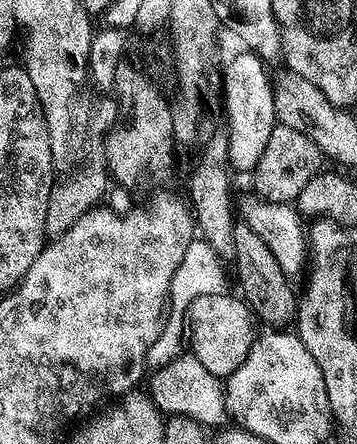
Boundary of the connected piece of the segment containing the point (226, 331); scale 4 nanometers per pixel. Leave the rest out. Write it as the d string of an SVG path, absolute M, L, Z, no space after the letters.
M224 291L203 294L193 300L185 311L184 326L189 351L209 373L220 379L228 378L229 373L246 359L257 336L251 321L252 311L240 296L233 297Z

